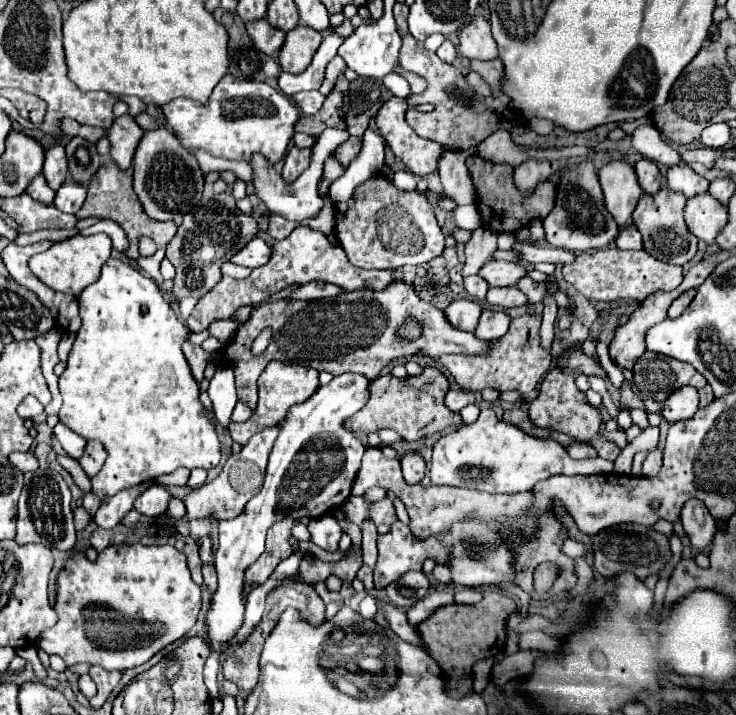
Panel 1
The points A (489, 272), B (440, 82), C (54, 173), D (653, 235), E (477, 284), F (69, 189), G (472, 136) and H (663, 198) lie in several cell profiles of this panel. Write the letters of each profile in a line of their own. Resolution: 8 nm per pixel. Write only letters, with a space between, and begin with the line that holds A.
A
B G
C
D H
E
F

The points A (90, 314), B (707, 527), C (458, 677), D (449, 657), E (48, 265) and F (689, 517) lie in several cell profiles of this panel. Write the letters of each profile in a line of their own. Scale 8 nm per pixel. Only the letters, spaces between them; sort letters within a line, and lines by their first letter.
A
B F
C D
E

